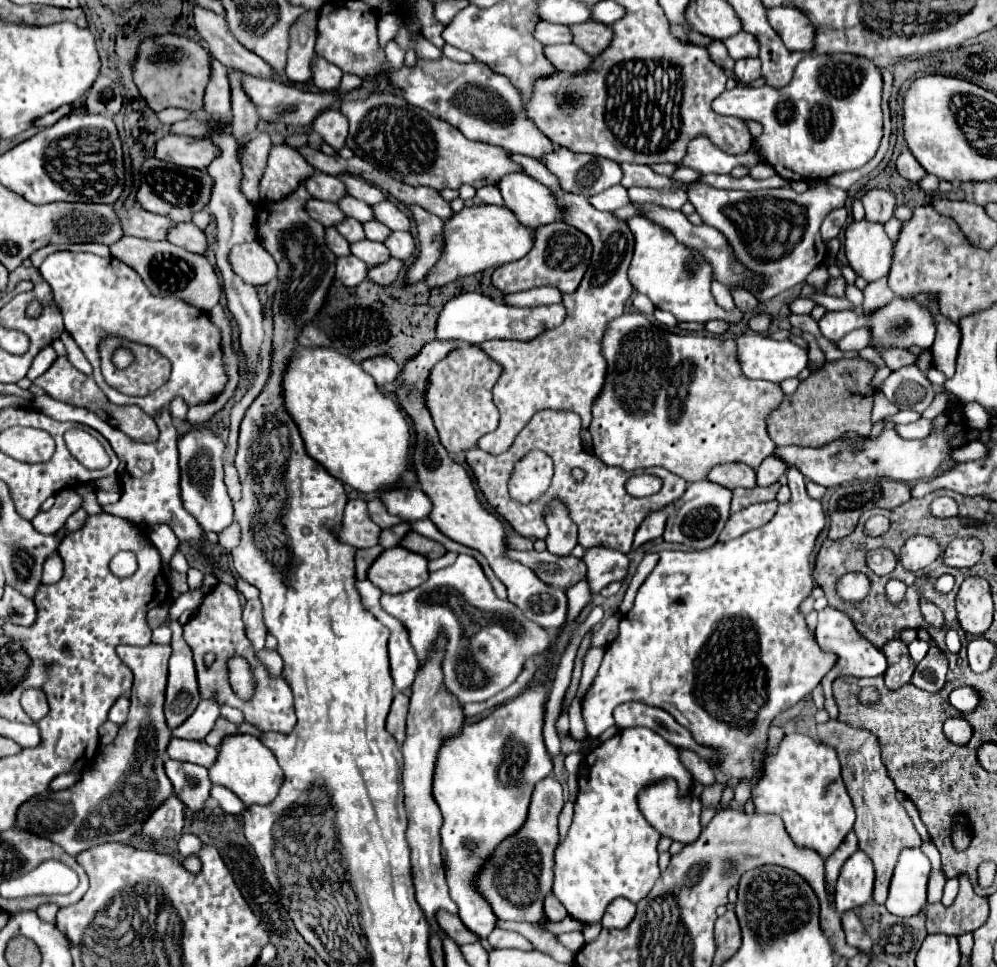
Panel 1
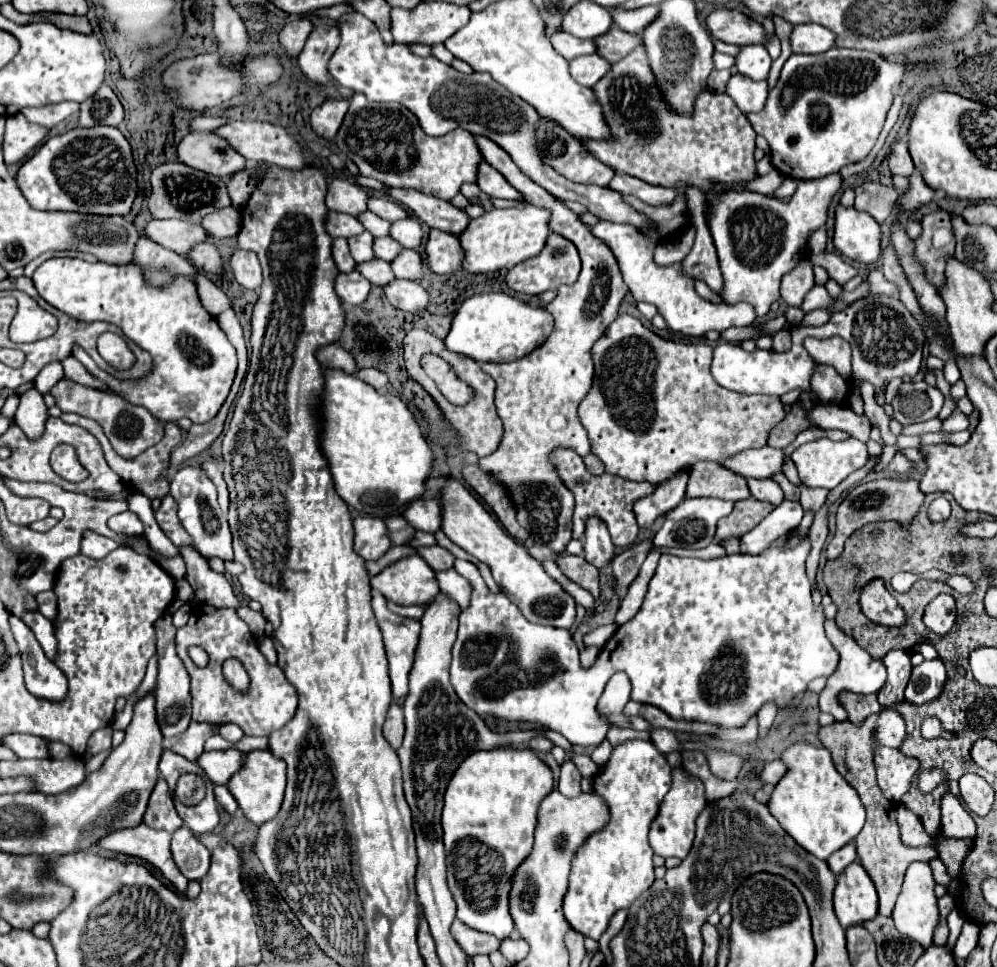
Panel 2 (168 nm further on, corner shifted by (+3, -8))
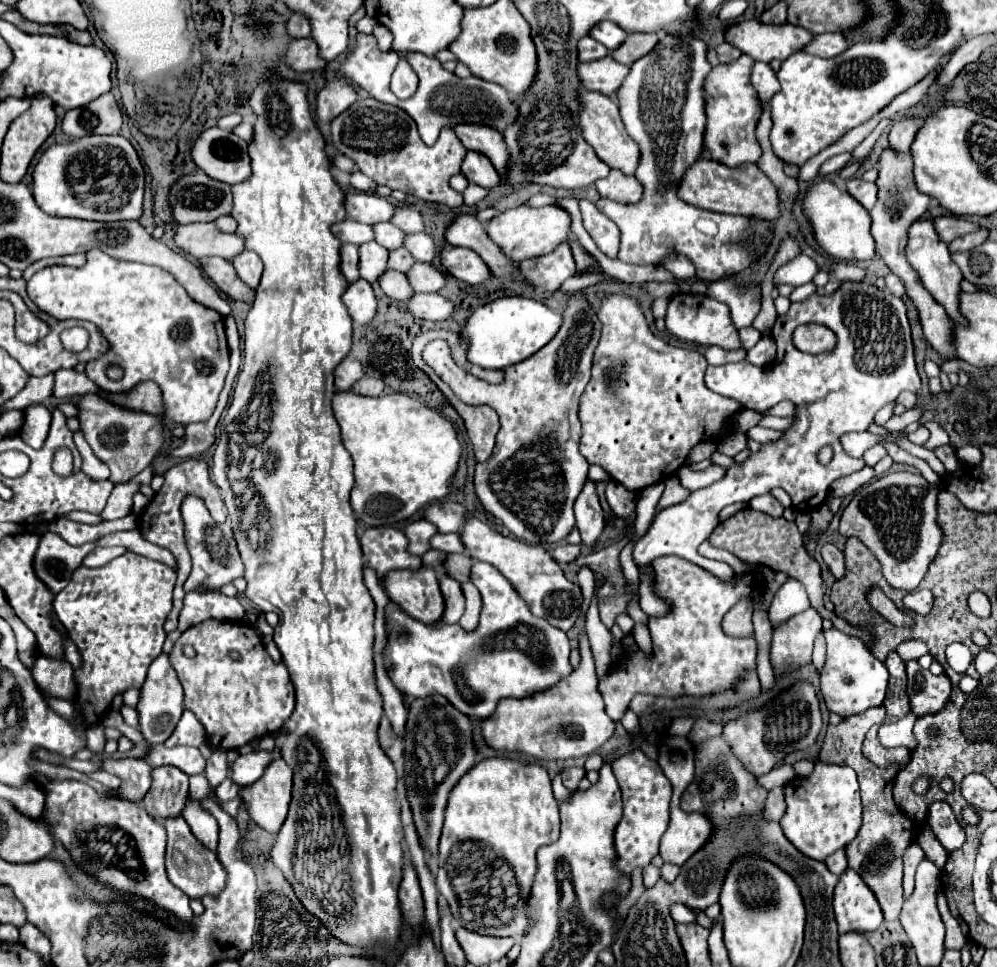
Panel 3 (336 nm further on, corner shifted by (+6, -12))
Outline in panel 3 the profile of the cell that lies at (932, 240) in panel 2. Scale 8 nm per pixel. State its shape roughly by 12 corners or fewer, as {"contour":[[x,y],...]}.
{"contour":[[957,216],[933,220],[935,232],[945,244],[979,228]]}

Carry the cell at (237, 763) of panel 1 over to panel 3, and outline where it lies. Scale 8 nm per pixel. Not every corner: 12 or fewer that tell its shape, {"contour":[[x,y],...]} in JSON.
{"contour":[[277,756],[239,790],[251,820],[277,834],[291,800],[291,768]]}

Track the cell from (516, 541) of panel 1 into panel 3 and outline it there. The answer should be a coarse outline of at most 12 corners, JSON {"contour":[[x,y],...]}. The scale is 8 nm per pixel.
{"contour":[[563,544],[551,550],[557,564],[573,562],[581,546]]}

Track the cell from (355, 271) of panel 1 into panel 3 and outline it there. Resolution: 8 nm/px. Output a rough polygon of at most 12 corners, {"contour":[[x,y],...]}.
{"contour":[[367,280],[351,282],[343,304],[357,324],[367,324],[377,310]]}

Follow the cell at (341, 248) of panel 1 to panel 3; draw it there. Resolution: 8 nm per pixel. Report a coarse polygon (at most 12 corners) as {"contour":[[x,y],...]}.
{"contour":[[341,246],[341,272],[347,282],[359,278],[357,246]]}

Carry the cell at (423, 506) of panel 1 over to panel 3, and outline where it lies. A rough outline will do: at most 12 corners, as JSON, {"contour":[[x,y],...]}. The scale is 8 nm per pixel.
{"contour":[[459,502],[425,508],[439,534],[459,532],[469,512]]}

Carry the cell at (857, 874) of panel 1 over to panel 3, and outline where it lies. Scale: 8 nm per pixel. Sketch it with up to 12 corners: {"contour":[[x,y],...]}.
{"contour":[[851,868],[839,876],[833,910],[839,932],[883,922],[875,894]]}

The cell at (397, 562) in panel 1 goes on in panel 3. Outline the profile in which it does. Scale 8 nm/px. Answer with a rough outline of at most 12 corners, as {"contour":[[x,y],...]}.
{"contour":[[433,568],[389,572],[393,604],[431,626],[443,614]]}

